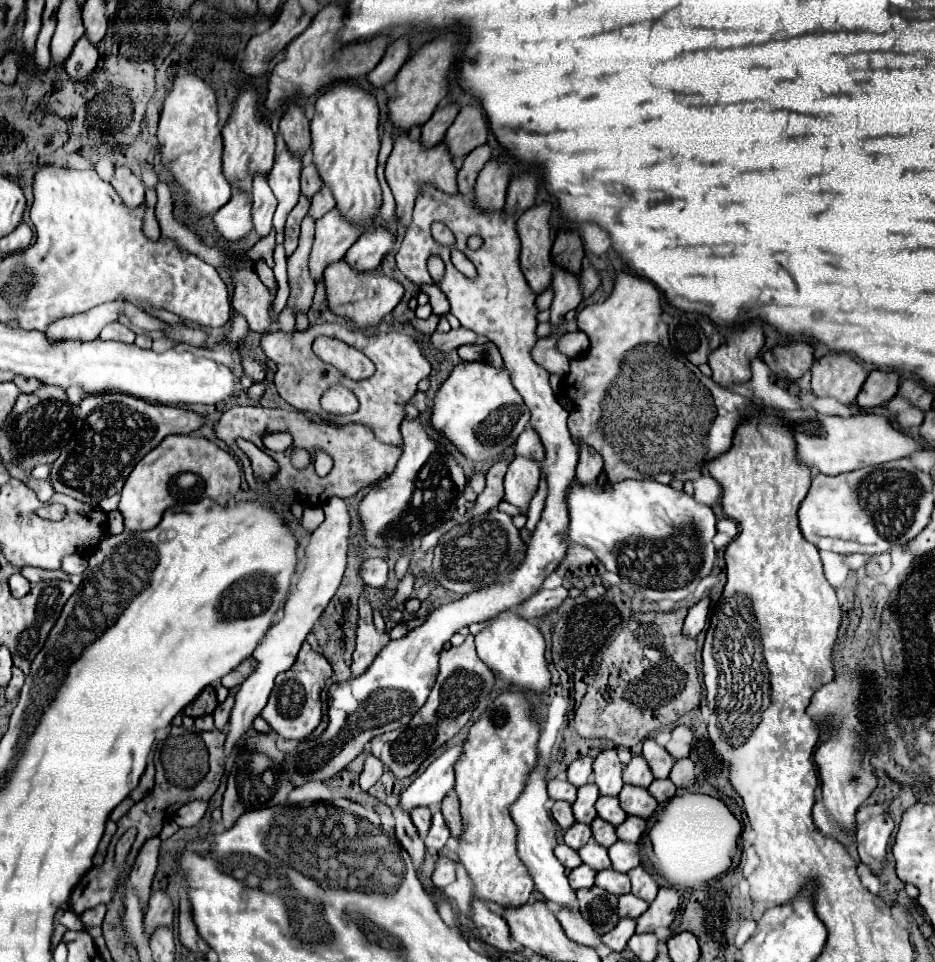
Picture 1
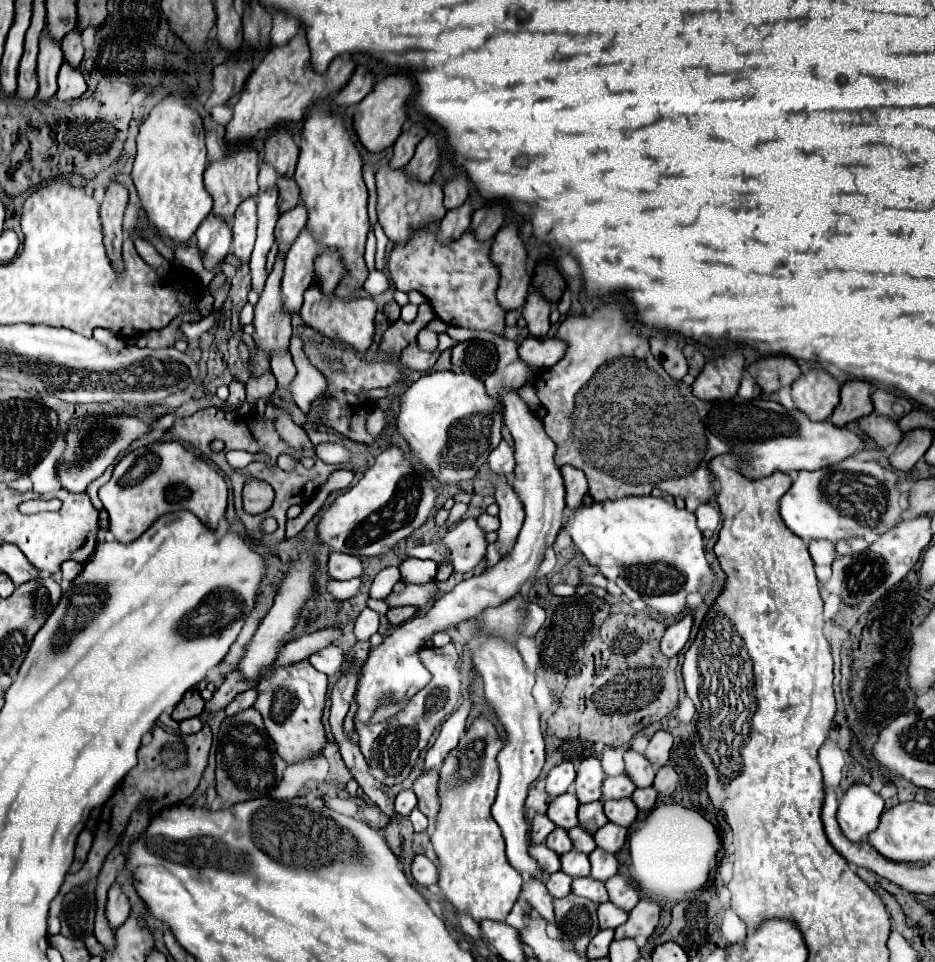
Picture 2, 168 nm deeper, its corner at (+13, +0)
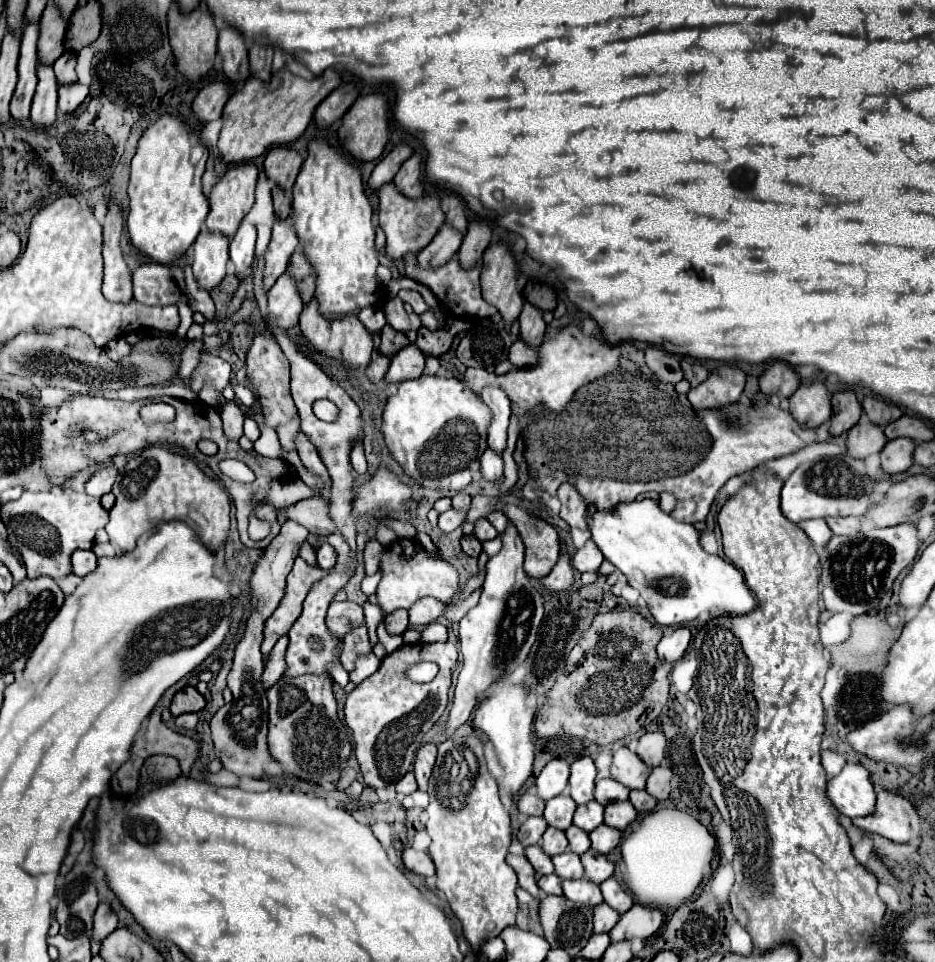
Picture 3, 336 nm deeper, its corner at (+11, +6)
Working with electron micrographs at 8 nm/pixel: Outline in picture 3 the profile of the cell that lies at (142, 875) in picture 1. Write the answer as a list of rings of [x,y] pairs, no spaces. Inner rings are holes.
[[[101,902],[97,912],[95,912],[95,924],[93,924],[93,938],[97,940],[103,940],[107,938],[109,932],[113,932],[117,928],[119,920],[117,920],[117,914],[115,910],[107,904],[107,902]]]

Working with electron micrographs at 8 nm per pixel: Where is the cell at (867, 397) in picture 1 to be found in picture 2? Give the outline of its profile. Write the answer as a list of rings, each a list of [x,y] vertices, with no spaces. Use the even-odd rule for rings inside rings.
[[[853,380],[843,384],[841,388],[841,402],[839,406],[833,410],[831,422],[835,426],[847,426],[849,422],[855,422],[867,414],[871,414],[871,384],[861,382],[861,380]]]

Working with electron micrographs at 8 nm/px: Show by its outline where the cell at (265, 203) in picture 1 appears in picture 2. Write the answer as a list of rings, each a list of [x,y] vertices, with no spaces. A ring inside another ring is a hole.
[[[253,198],[245,200],[237,212],[235,220],[231,224],[233,230],[233,254],[241,262],[249,262],[253,244],[255,244],[255,228],[257,228],[257,204]]]

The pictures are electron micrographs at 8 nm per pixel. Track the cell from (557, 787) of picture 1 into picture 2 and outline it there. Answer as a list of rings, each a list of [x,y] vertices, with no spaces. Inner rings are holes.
[[[531,788],[529,790],[529,796],[525,800],[525,808],[527,810],[533,810],[533,812],[539,812],[539,814],[545,814],[547,812],[547,806],[549,806],[549,794],[543,792],[543,790],[537,790],[537,788]]]

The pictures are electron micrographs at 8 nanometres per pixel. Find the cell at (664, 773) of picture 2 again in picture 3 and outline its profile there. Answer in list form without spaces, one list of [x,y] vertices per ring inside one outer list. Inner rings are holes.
[[[657,766],[651,770],[651,776],[647,780],[647,792],[653,794],[657,800],[665,800],[671,792],[671,768],[669,766]]]

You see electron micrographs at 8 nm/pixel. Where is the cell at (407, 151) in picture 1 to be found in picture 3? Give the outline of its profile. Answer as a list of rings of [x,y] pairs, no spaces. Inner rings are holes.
[[[393,182],[383,184],[377,196],[379,196],[379,224],[387,236],[385,248],[389,258],[401,260],[409,252],[423,250],[431,242],[431,238],[437,234],[441,224],[445,222],[445,212],[439,208],[437,196],[423,196],[423,198],[411,200],[405,194],[401,194]]]

